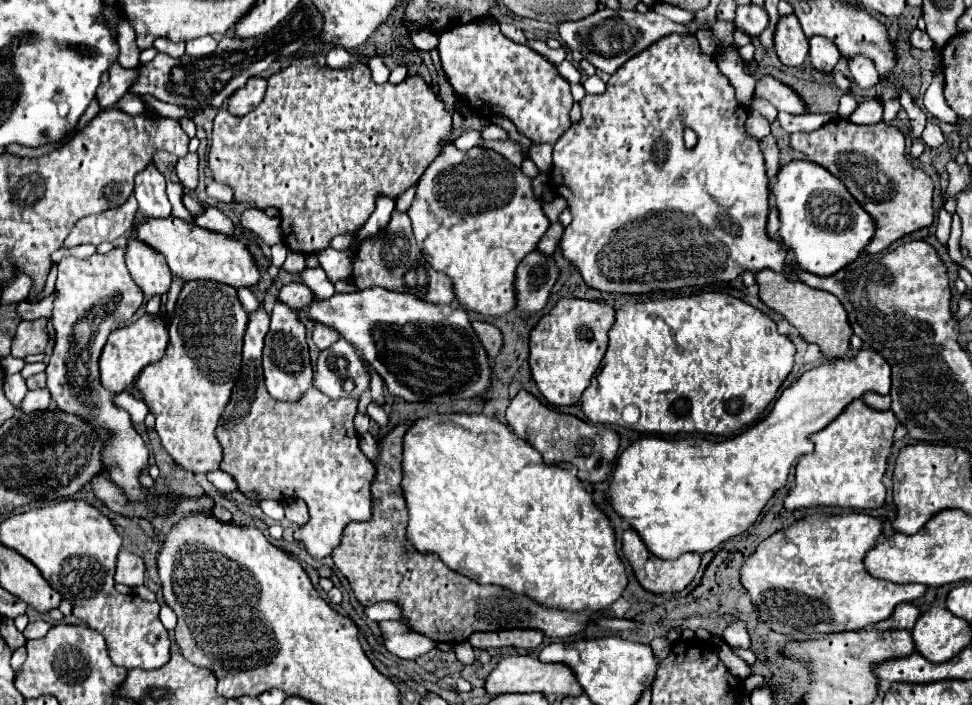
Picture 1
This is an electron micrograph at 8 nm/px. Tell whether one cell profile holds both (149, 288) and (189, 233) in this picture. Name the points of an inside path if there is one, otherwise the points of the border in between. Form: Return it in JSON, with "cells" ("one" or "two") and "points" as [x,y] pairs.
{"cells":"two","points":[[145,217],[143,224],[138,226],[137,237],[164,256],[173,277]]}

